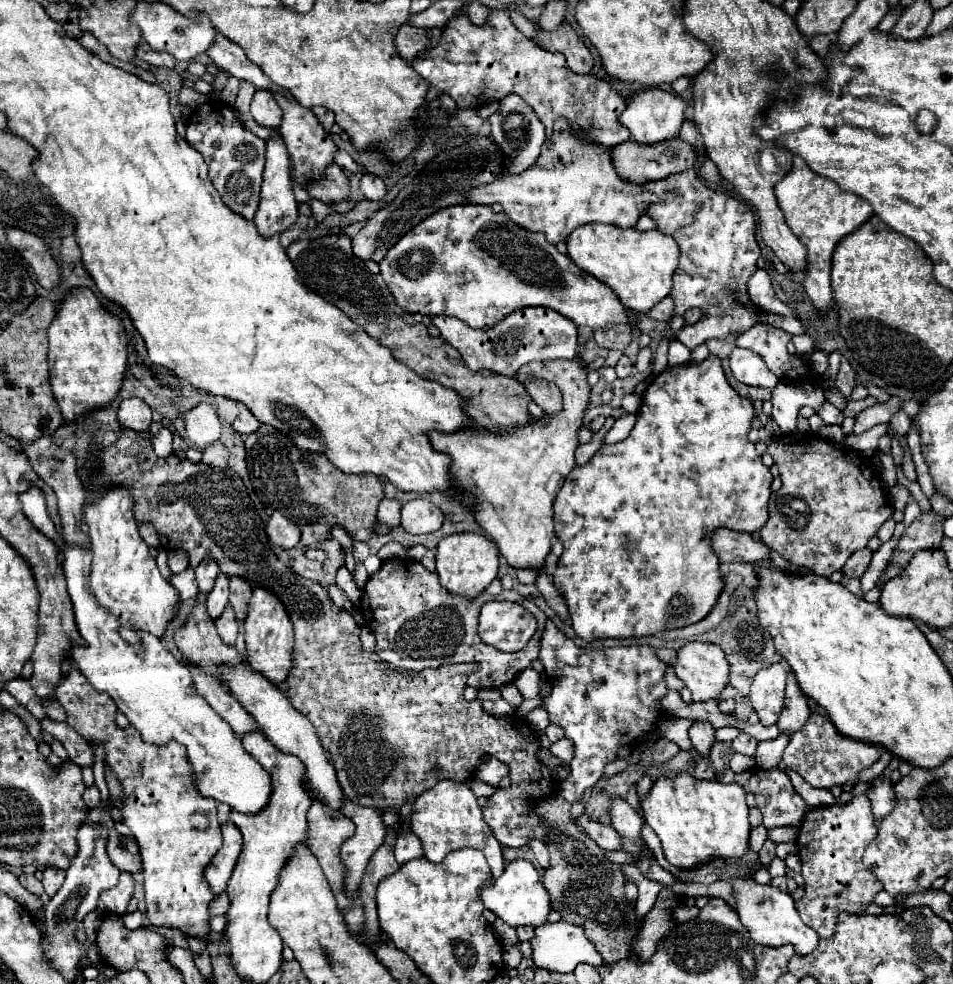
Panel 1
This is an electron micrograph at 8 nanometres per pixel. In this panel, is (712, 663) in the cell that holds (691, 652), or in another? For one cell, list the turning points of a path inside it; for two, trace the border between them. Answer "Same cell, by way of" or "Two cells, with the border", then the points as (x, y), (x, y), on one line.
Same cell, by way of (703, 664)

